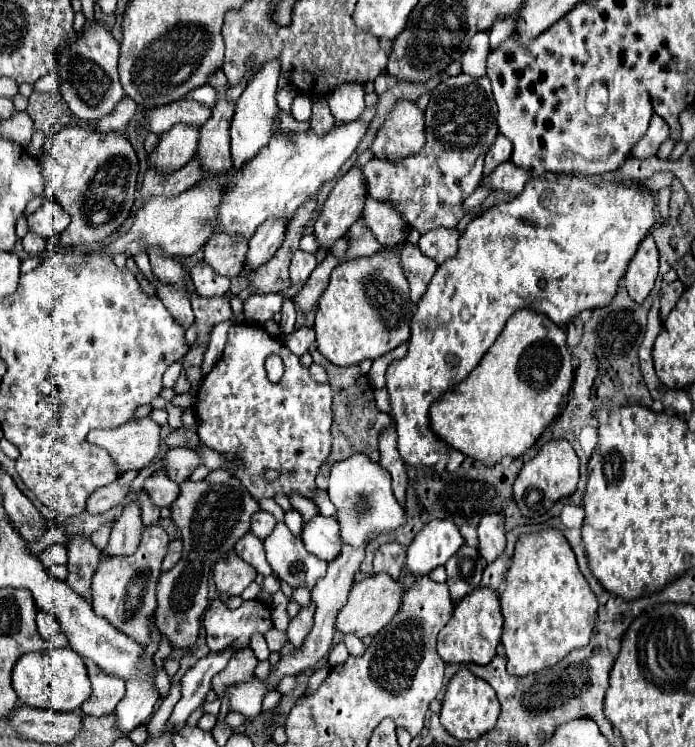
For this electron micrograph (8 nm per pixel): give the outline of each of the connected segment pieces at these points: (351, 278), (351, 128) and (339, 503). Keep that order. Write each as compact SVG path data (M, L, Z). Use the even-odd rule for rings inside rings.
M400 241L398 245L394 245L390 249L384 249L378 255L350 259L350 261L340 263L338 267L334 267L334 271L330 275L330 283L328 283L326 291L322 293L322 297L318 301L316 323L314 323L316 347L334 365L346 367L346 365L356 365L364 359L382 357L384 353L392 351L394 347L398 347L400 343L406 343L410 339L410 319L414 315L416 305L408 297L408 281L404 277L402 267L400 267L398 249L402 245L404 245L404 241ZM368 277L372 277L370 285L372 283L376 285L376 295L374 297L368 297L368 283L366 283Z
M356 119L332 127L322 137L310 131L290 131L288 135L276 133L272 141L232 179L232 187L224 193L220 203L220 221L216 223L214 233L224 231L228 235L242 235L250 239L256 227L268 217L292 217L304 201L316 197L318 189L336 177L344 161L356 151L368 127L370 121Z
M352 455L332 467L330 473L330 501L338 509L338 523L342 541L360 547L366 539L382 531L394 531L404 525L404 509L396 501L390 489L390 475L378 463L370 461L366 455Z

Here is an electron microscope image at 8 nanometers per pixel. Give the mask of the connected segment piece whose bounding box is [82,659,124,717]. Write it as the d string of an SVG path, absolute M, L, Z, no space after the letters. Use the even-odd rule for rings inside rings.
M86 659L86 667L92 681L92 695L88 697L88 701L84 701L82 711L86 715L96 717L112 713L120 699L124 697L124 681L120 681L120 677L116 675L104 673L94 661Z

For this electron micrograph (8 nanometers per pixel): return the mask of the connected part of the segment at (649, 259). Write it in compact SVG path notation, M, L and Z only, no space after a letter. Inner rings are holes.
M648 235L640 243L640 247L638 247L636 255L632 257L628 271L624 275L628 295L636 303L644 303L644 299L650 295L650 291L656 283L656 277L658 277L658 249L656 249L652 235Z

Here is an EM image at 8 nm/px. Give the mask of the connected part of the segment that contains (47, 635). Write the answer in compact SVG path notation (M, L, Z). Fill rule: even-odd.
M42 609L36 613L36 625L38 625L38 631L44 639L52 639L60 631L56 617L52 617L50 613L44 613Z

